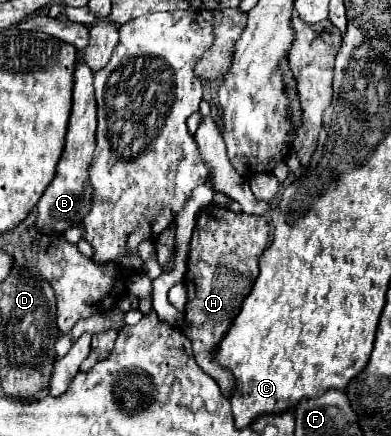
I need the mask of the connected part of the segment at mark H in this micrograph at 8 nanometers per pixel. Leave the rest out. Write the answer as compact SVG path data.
M211 205L199 213L197 227L191 237L187 273L183 279L183 285L189 293L185 305L187 329L183 329L183 333L193 345L197 365L217 381L219 389L227 397L233 393L233 373L215 361L215 353L233 319L239 315L245 297L253 289L253 283L259 275L257 263L267 247L267 239L269 223L265 217L233 213L217 205Z

